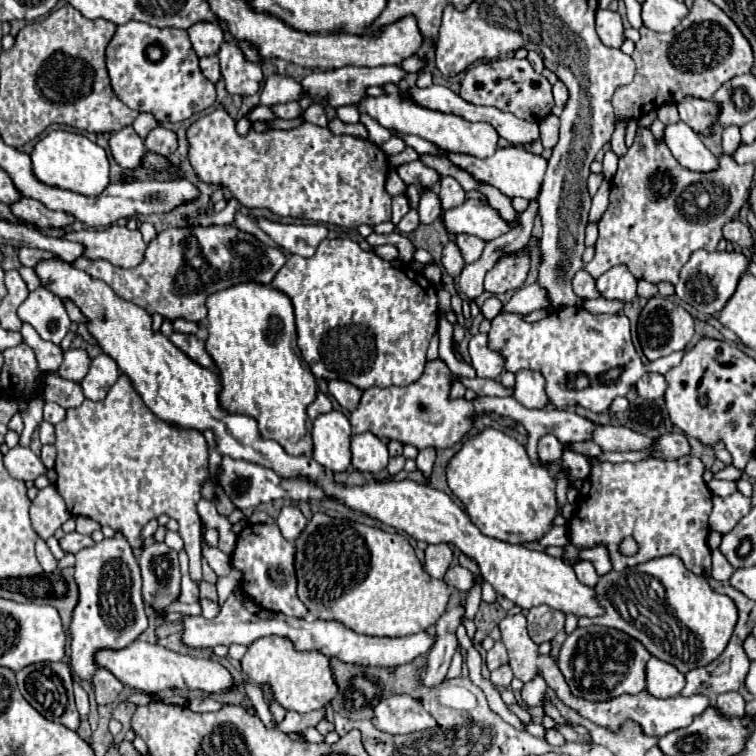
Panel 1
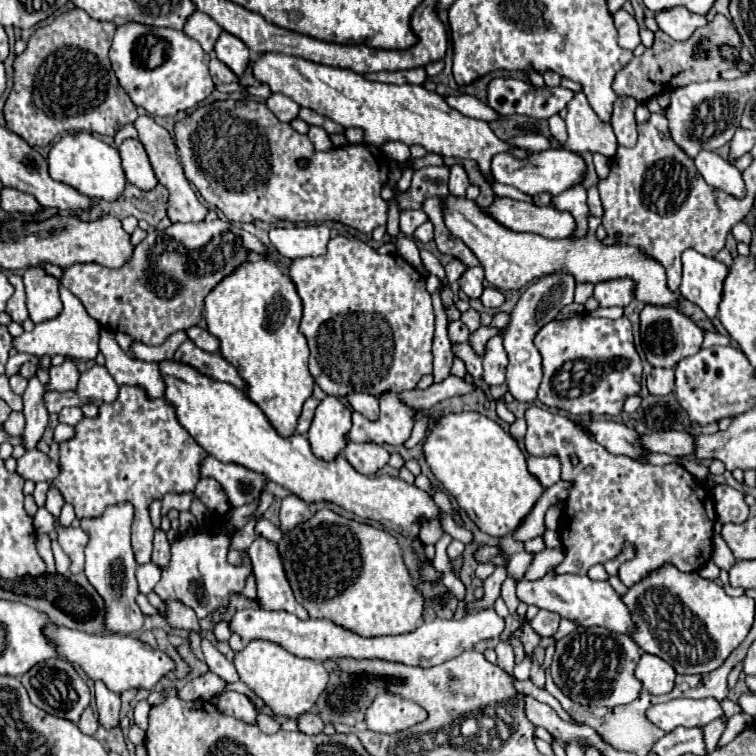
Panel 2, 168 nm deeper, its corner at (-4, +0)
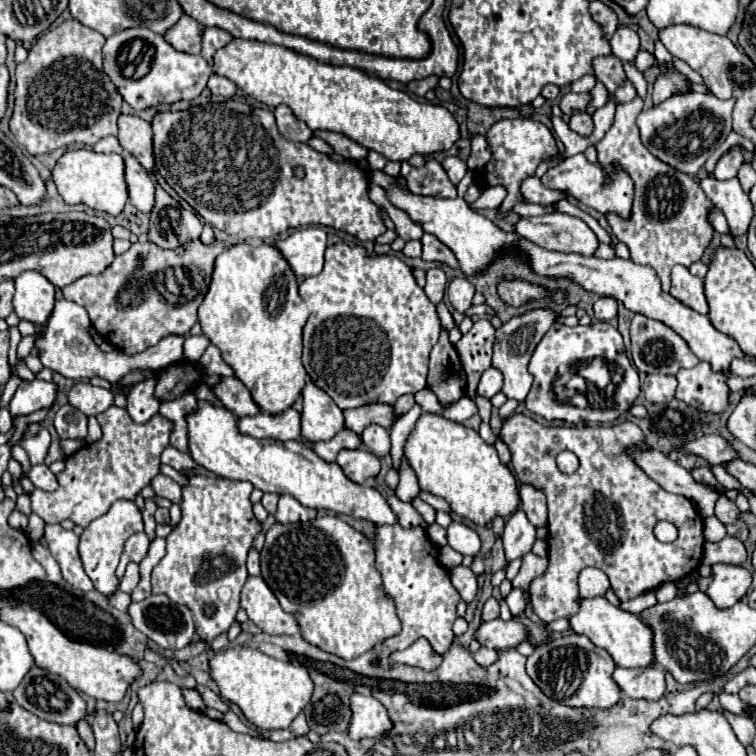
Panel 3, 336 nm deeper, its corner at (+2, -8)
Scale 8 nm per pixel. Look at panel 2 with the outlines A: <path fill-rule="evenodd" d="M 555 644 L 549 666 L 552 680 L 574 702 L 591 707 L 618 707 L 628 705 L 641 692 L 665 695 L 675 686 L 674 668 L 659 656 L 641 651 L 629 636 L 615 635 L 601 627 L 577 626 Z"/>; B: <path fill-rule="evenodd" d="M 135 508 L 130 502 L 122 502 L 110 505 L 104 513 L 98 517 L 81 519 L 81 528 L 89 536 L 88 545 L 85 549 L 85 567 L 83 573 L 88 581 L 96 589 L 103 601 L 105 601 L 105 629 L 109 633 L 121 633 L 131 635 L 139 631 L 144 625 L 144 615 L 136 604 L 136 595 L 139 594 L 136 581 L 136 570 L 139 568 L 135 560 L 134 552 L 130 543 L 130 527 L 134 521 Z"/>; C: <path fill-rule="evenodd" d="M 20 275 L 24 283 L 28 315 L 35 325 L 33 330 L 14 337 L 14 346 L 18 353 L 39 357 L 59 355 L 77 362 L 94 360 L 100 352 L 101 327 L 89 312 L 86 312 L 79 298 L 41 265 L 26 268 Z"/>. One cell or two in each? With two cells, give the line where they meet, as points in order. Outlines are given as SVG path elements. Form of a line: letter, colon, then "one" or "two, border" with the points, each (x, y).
A: two, border (641, 651), (634, 665), (633, 676), (641, 684), (643, 691)
B: one
C: two, border (61, 285), (58, 288), (62, 304), (61, 311), (54, 317), (40, 321), (35, 325)

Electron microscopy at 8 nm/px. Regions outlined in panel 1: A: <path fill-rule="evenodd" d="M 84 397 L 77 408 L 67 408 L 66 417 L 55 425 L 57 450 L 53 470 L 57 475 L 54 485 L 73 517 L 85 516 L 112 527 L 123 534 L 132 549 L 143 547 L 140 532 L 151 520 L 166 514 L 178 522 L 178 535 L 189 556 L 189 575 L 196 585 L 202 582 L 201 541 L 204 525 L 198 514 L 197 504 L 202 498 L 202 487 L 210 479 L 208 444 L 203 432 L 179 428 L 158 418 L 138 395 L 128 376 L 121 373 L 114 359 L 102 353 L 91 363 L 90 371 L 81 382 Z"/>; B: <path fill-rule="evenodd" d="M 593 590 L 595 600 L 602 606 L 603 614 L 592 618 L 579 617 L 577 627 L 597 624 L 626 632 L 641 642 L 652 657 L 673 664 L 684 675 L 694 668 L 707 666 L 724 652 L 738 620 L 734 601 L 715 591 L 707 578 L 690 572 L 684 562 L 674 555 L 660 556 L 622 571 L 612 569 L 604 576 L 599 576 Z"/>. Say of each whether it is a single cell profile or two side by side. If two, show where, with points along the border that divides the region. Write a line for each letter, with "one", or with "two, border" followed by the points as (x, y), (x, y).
A: two, border (121, 373), (102, 399), (85, 399)
B: one

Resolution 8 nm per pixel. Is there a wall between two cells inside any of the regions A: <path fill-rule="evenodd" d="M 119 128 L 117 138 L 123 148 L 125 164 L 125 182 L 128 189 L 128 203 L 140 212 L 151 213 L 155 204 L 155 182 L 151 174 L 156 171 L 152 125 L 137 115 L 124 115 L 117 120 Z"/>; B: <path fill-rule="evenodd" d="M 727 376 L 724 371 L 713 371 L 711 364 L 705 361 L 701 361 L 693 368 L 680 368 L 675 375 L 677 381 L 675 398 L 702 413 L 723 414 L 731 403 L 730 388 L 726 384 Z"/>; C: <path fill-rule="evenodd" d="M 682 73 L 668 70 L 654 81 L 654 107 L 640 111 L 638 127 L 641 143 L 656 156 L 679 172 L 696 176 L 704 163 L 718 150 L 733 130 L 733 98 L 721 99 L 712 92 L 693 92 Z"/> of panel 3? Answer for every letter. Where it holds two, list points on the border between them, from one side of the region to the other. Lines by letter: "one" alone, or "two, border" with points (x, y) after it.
A: two, border (124, 153), (130, 154), (149, 175)
B: one
C: two, border (689, 89), (677, 91), (659, 104), (654, 105)

